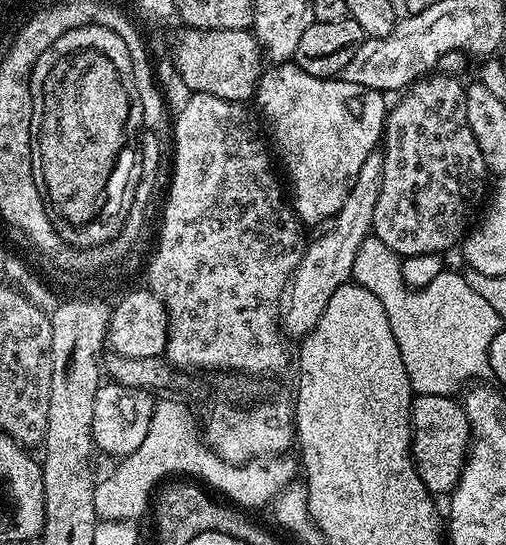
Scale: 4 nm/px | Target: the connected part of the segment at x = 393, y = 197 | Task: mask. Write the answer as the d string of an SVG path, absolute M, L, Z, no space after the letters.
M438 73L428 74L424 78L415 80L410 87L406 88L406 90L398 96L398 99L400 98L399 104L397 104L396 107L394 104L387 112L383 129L383 138L381 140L381 150L383 153L381 197L377 197L377 207L374 210L372 221L372 232L374 238L381 240L390 251L402 258L419 256L421 253L444 254L447 252L446 250L453 245L458 246L466 234L468 225L474 220L473 215L475 210L477 210L476 213L480 210L481 204L484 202L485 196L489 191L489 172L485 165L485 157L481 157L481 149L477 149L477 141L473 137L473 129L469 129L469 117L465 117L467 87L459 83L462 82L454 75L441 75Z

